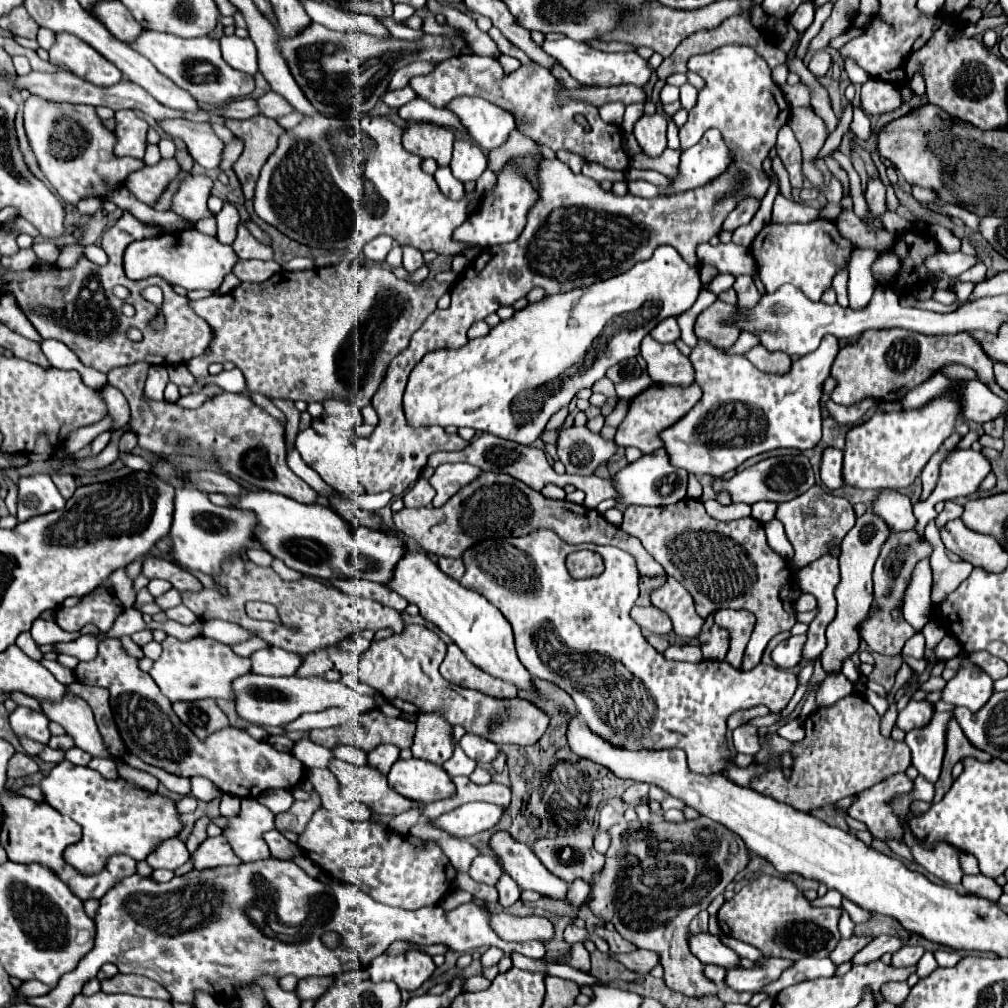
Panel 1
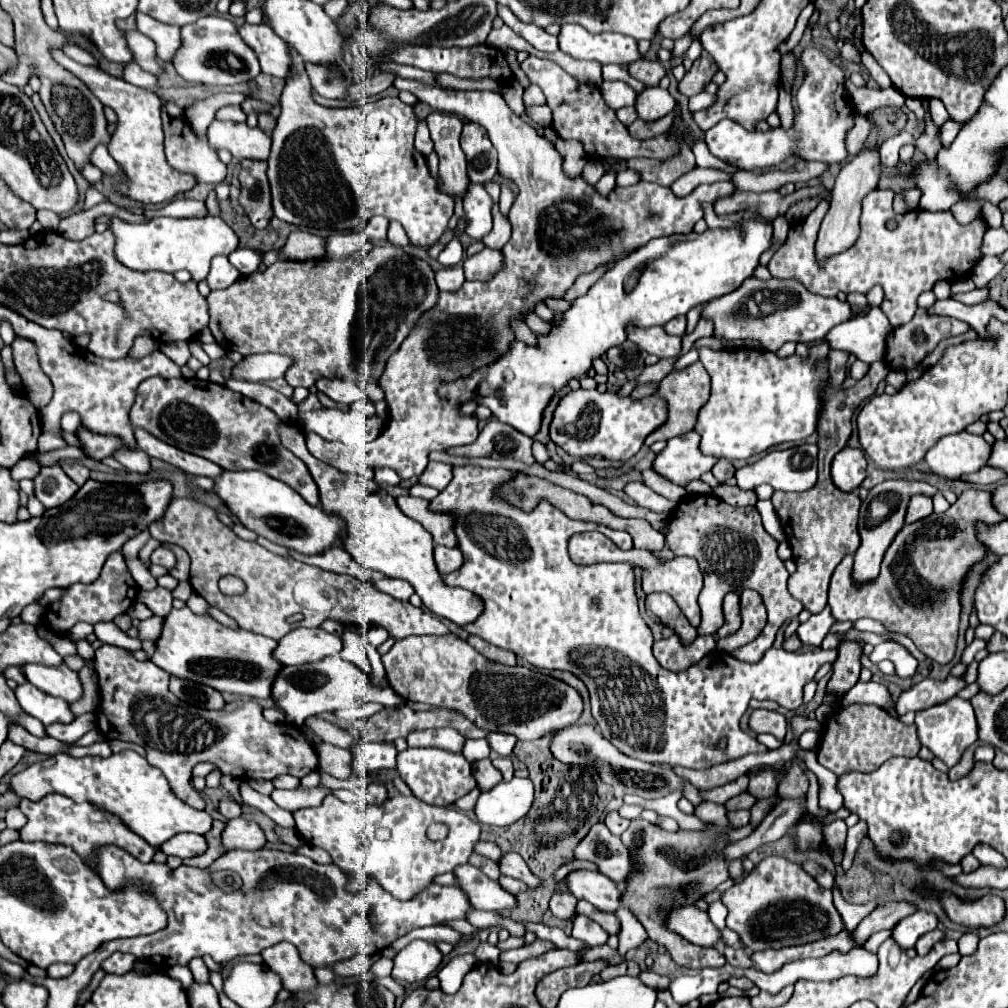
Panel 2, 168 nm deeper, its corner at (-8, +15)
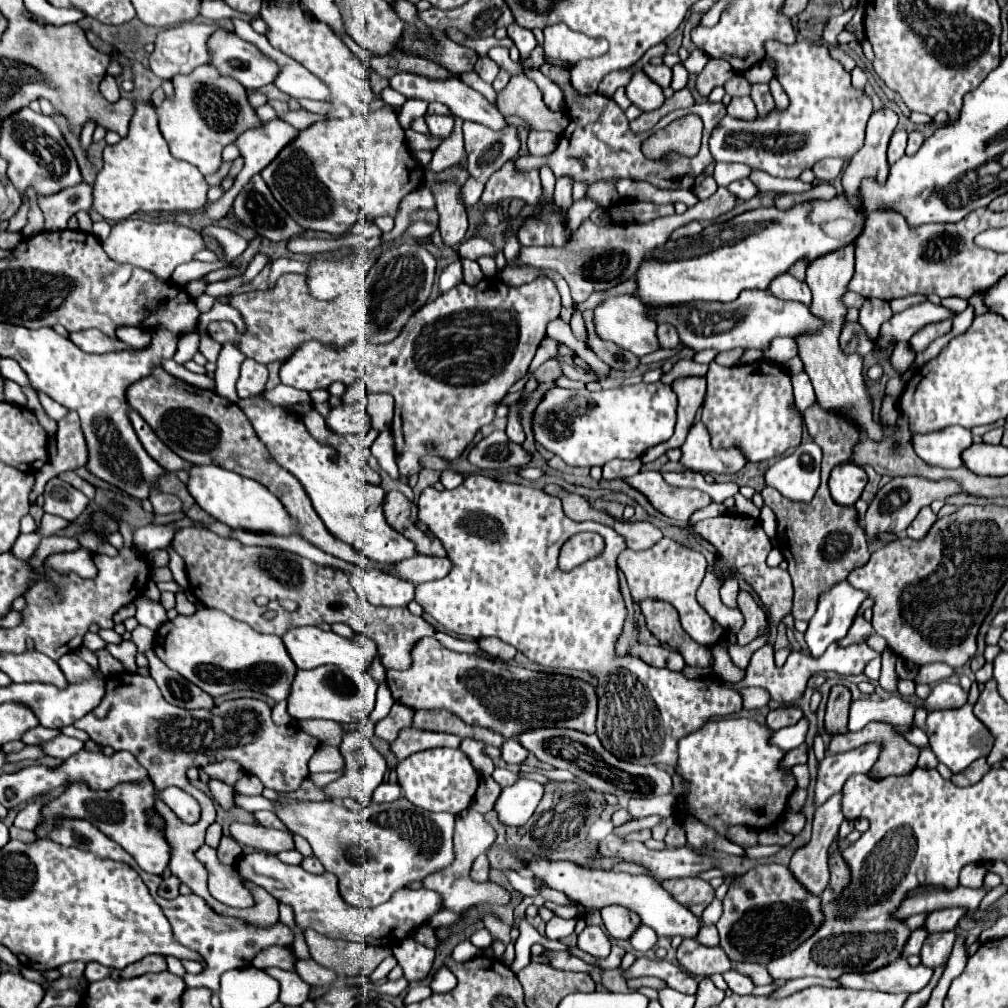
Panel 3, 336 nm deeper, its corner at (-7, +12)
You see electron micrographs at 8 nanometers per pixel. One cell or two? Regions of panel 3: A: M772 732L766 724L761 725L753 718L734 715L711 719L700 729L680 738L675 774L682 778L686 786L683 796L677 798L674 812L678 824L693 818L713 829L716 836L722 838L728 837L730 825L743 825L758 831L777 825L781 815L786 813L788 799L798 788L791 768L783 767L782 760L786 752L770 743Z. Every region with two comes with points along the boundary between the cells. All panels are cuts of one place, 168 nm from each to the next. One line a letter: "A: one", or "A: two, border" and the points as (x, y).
A: one

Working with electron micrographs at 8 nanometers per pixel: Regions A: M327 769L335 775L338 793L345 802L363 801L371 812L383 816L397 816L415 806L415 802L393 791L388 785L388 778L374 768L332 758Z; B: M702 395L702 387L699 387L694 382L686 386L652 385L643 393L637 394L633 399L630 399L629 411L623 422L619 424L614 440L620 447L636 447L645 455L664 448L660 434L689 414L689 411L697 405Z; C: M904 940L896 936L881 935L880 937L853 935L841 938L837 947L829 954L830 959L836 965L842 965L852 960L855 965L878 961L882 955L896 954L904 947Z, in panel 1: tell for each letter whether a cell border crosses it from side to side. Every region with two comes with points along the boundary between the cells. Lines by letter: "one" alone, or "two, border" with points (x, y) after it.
A: one
B: one
C: two, border (873, 937), (862, 948), (852, 960)

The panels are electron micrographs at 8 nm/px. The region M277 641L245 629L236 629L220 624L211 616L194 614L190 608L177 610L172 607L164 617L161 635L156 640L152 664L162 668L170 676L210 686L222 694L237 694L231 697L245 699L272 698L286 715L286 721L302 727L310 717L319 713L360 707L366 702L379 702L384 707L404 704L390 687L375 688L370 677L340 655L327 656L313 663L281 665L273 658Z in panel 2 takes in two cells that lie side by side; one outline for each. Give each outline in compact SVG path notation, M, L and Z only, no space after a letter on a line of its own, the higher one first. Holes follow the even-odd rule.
M172 607L169 615L164 617L161 635L156 640L155 653L150 658L152 664L162 668L170 676L189 680L197 684L210 686L222 694L237 694L231 697L245 699L270 698L273 680L277 677L282 667L276 658L273 658L273 649L277 647L277 641L261 634L255 634L245 629L236 629L220 624L211 616L194 614L190 608L177 610Z
M340 655L327 656L313 663L282 665L273 680L270 698L285 713L288 723L300 727L307 719L319 713L335 713L340 709L360 707L366 702L379 702L384 707L398 707L404 704L403 698L390 687L373 687L367 674L351 662L343 660Z

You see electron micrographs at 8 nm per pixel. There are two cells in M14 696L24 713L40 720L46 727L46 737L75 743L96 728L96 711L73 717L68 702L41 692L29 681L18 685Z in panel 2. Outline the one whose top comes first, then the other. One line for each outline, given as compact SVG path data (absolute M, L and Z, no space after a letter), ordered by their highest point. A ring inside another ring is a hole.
M29 681L18 685L14 696L24 713L40 720L45 727L55 723L69 724L74 719L68 702L41 692Z
M96 711L74 717L69 724L55 723L46 726L46 737L65 743L75 743L93 728L96 728Z

